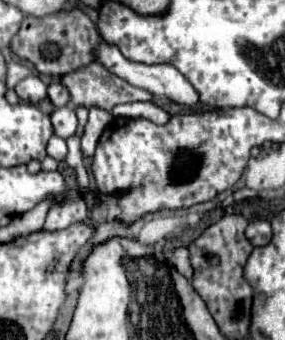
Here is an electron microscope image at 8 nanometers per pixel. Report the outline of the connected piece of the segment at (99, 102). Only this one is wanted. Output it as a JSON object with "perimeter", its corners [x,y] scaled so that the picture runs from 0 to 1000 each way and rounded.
{"perimeter":[[[319,182],[312,194],[291,194],[221,224],[214,241],[235,253],[263,312],[305,312],[305,318],[340,312],[340,318],[389,324],[396,312],[439,300],[551,294],[530,271],[474,259],[439,235],[389,224],[389,212],[375,212],[347,182]]]}

